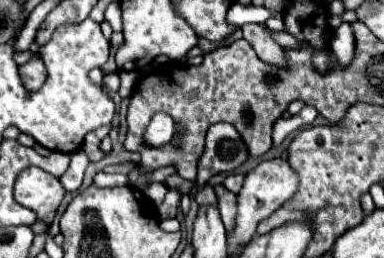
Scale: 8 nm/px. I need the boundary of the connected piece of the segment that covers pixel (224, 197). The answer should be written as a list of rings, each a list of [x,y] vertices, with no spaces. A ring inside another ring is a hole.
[[[215,185],[215,195],[217,195],[217,207],[221,211],[225,227],[231,231],[235,225],[235,213],[237,213],[237,195],[227,191],[223,185]]]

